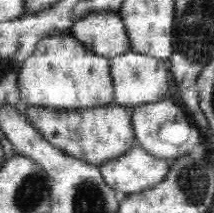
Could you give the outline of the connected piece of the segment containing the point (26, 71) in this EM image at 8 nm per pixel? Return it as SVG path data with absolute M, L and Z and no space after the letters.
M68 31L39 38L34 53L22 62L19 70L20 106L53 110L83 110L114 103L111 59L90 51Z

